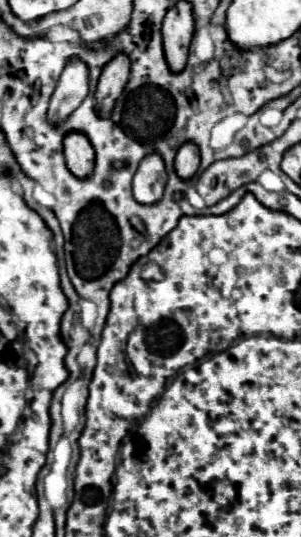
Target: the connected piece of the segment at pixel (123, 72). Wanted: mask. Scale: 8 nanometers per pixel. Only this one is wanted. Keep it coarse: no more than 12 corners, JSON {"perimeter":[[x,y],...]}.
{"perimeter":[[119,54],[103,68],[95,110],[109,118],[129,80],[129,58]]}

